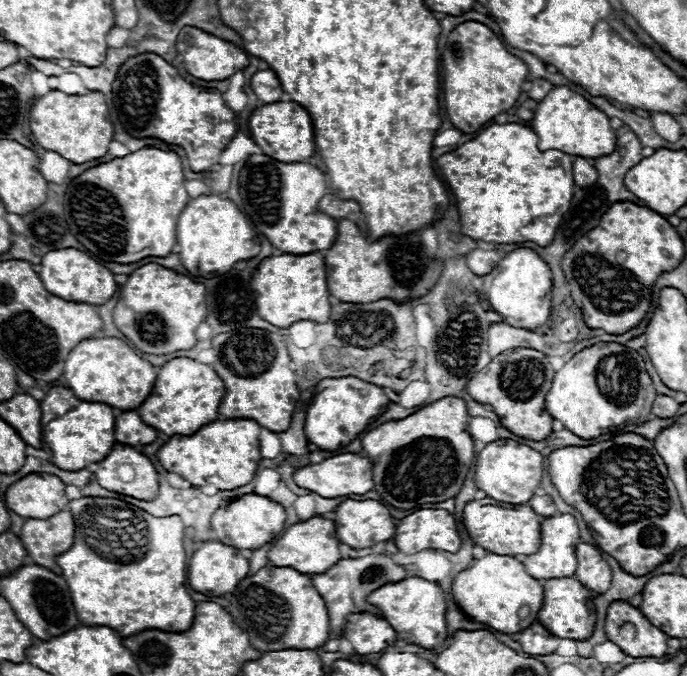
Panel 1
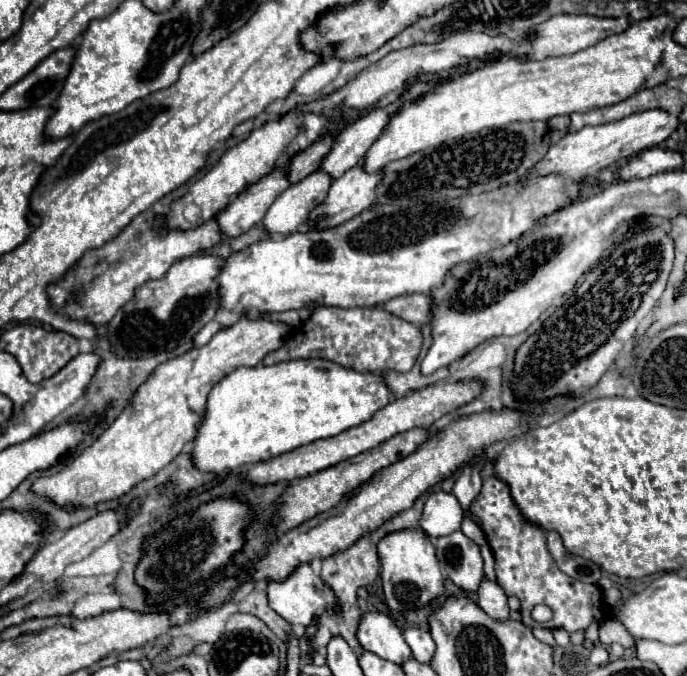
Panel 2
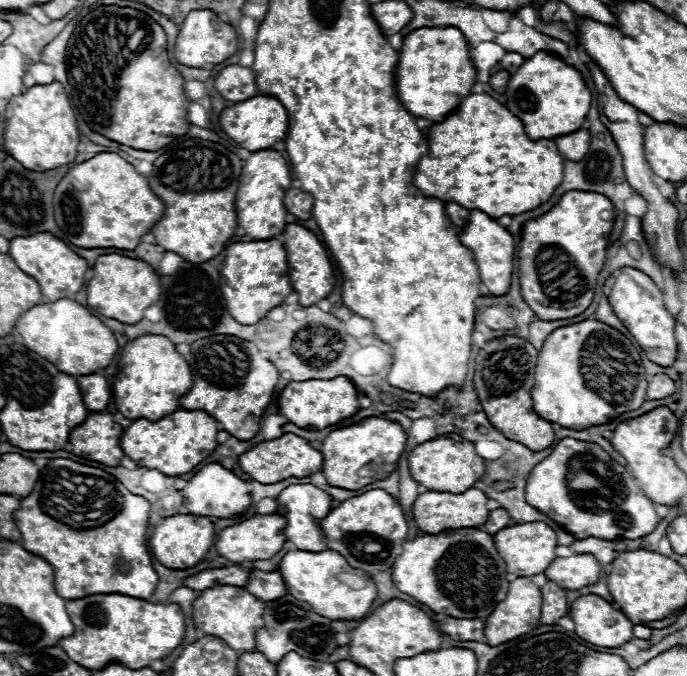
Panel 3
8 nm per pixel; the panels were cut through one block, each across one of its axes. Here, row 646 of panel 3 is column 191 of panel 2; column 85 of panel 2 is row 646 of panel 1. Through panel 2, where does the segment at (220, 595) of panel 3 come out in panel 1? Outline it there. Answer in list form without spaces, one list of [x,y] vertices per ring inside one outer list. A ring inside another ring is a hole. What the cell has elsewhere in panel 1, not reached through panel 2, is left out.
[[[264,566],[256,574],[246,576],[228,596],[228,602],[228,612],[248,632],[256,650],[314,650],[330,640],[326,602],[314,588],[312,578],[294,568]]]

